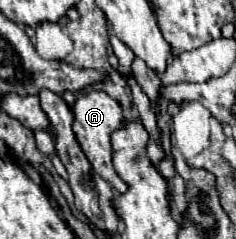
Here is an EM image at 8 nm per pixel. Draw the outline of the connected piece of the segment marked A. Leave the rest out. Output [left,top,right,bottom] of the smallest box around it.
[72,91,128,193]

